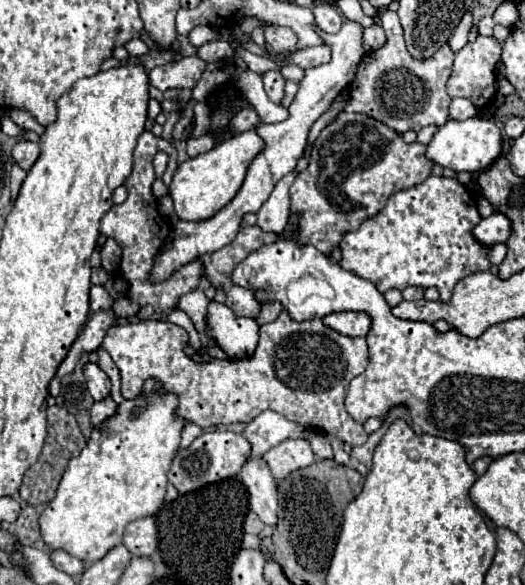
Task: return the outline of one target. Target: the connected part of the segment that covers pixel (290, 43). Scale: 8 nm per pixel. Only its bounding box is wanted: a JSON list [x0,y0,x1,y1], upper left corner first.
[265,26,297,52]

